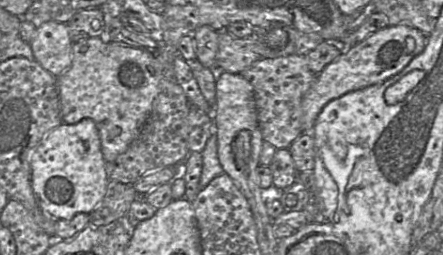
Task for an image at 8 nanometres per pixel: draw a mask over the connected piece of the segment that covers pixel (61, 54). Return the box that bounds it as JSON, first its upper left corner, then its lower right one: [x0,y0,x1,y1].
[31,21,72,77]

